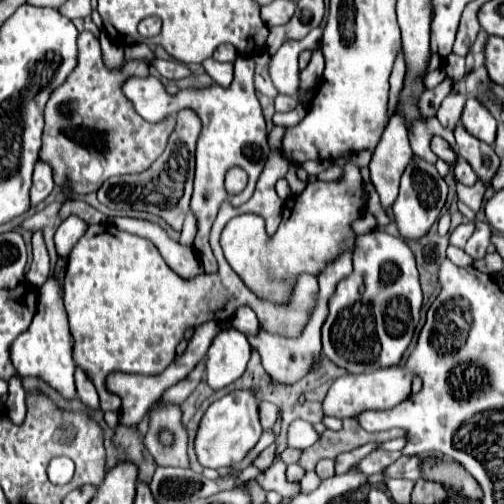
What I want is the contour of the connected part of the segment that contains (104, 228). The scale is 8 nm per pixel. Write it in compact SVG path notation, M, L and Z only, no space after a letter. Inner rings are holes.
M272 151L258 179L254 197L240 207L230 207L230 205L220 207L220 213L212 225L212 235L210 235L212 251L214 255L218 255L216 273L196 275L194 281L182 279L166 265L158 247L150 239L118 231L110 223L90 225L86 235L74 245L66 263L66 311L70 317L70 333L74 337L72 357L74 363L94 383L100 395L102 411L120 411L120 399L100 389L104 385L104 377L110 371L140 373L140 375L162 373L176 359L176 345L184 339L186 329L200 327L206 321L228 321L242 305L254 309L260 325L268 333L280 337L302 335L310 319L310 313L314 311L312 307L316 305L318 281L314 276L302 274L298 277L296 295L288 307L268 305L266 301L260 301L240 281L240 277L228 265L220 247L220 233L224 225L232 217L242 213L260 215L265 221L268 235L276 233L282 219L284 201L280 201L280 197L276 195L274 185L278 179L286 177L288 167L290 167L288 159L282 157L280 151ZM210 277L220 277L222 289L226 289L228 293L218 289Z

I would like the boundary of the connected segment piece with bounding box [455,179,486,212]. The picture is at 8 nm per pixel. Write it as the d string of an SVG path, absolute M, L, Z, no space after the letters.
M478 179L478 181L472 187L468 187L458 183L456 180L455 182L458 199L475 212L478 212L481 208L483 196L486 191L486 186L484 183Z

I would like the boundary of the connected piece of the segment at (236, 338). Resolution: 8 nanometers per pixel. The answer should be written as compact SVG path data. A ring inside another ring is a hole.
M232 327L220 331L210 345L206 359L206 381L210 389L218 391L242 377L250 359L250 351L250 343L240 331Z

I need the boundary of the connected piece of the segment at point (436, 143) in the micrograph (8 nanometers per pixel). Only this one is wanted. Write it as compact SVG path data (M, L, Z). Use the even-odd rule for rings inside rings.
M432 137L432 151L442 159L442 161L446 161L448 165L456 165L456 161L458 161L458 155L456 155L456 151L450 147L450 143L446 141L446 139L442 139L442 137Z

